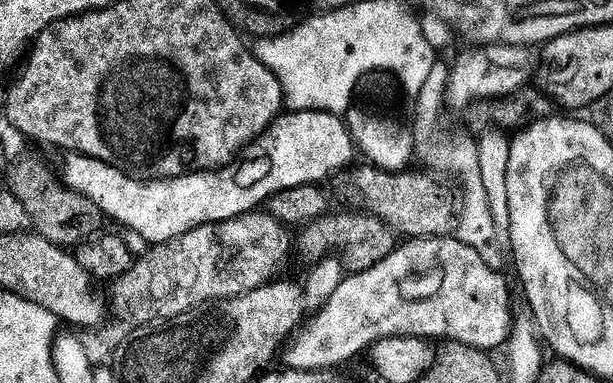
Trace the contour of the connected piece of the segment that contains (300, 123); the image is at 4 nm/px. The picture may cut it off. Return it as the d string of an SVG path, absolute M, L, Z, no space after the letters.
M321 110L285 113L268 127L263 139L264 146L280 154L289 154L290 164L296 167L298 178L303 180L304 186L323 183L323 178L347 171L353 165L352 157L356 158L358 154L349 127L342 119L340 114L327 114Z

